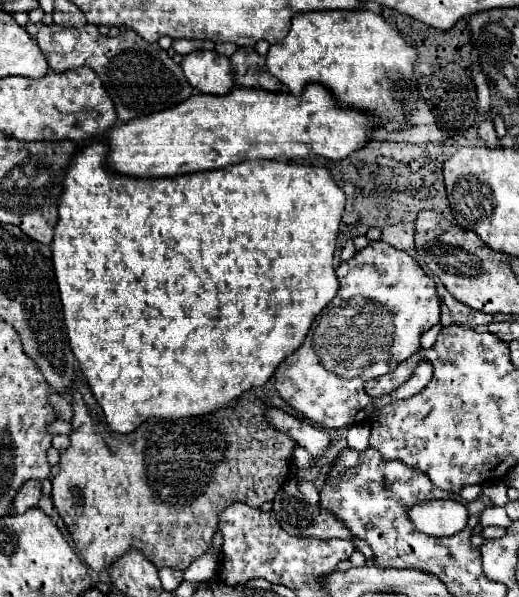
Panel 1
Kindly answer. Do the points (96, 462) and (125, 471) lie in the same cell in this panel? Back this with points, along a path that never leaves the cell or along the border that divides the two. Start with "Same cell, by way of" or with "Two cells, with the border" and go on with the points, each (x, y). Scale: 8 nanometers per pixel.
Same cell, by way of (109, 462)

